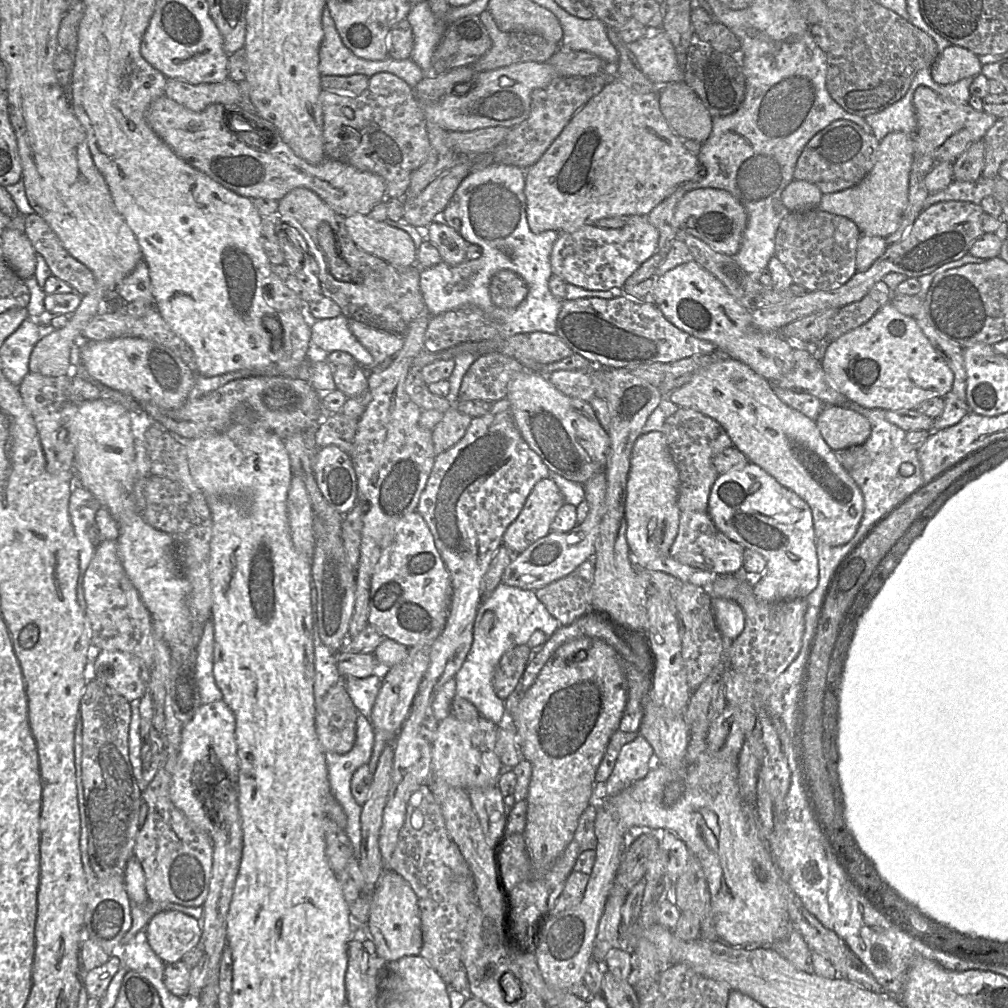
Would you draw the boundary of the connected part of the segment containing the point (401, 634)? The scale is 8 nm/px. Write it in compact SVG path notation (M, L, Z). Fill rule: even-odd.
M418 512L399 519L392 527L392 538L381 550L370 585L368 623L376 627L384 637L404 646L431 645L443 631L452 600L451 576L436 548L433 535Z

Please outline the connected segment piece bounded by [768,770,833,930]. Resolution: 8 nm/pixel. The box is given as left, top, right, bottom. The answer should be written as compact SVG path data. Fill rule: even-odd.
M791 772L789 790L785 796L785 810L773 810L773 829L768 838L768 849L782 878L801 899L805 908L826 928L832 930L833 918L827 893L829 887L829 866L824 837L811 813L803 778L800 773Z

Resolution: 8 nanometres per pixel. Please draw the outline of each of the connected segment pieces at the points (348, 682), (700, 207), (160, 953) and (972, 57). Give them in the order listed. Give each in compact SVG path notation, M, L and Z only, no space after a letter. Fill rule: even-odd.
M376 674L366 678L346 676L343 683L355 707L370 720L374 702L382 685L381 677Z
M714 188L687 191L676 206L674 218L675 227L681 234L693 235L728 256L738 252L747 225L747 214L742 204L729 192Z
M164 910L148 922L145 933L155 954L165 963L182 961L184 955L200 945L200 921L177 910Z
M951 45L940 53L932 65L932 78L938 84L953 84L981 73L983 64L972 51Z

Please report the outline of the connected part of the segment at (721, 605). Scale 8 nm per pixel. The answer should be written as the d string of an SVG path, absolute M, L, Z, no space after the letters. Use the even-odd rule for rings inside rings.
M719 597L711 598L716 625L723 638L736 639L744 629L745 614L733 600Z

